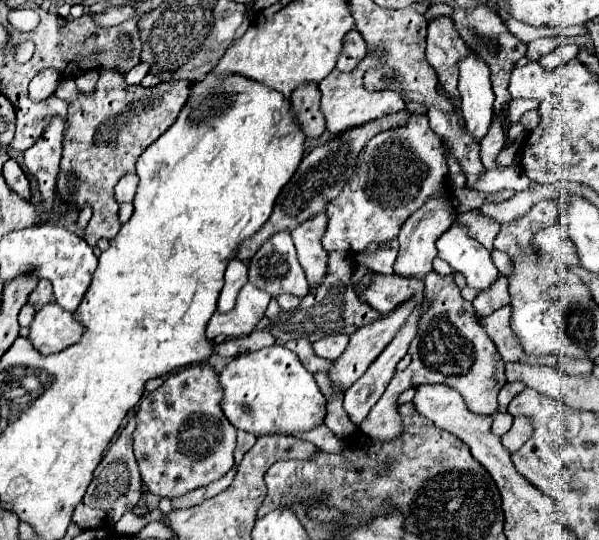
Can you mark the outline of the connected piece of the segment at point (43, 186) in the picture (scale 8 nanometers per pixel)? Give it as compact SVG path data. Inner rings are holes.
M60 117L50 119L48 127L44 129L44 135L40 135L40 139L30 149L24 151L24 163L38 179L38 187L44 199L44 209L52 209L54 203L54 187L62 155L64 127L66 127L64 119Z

